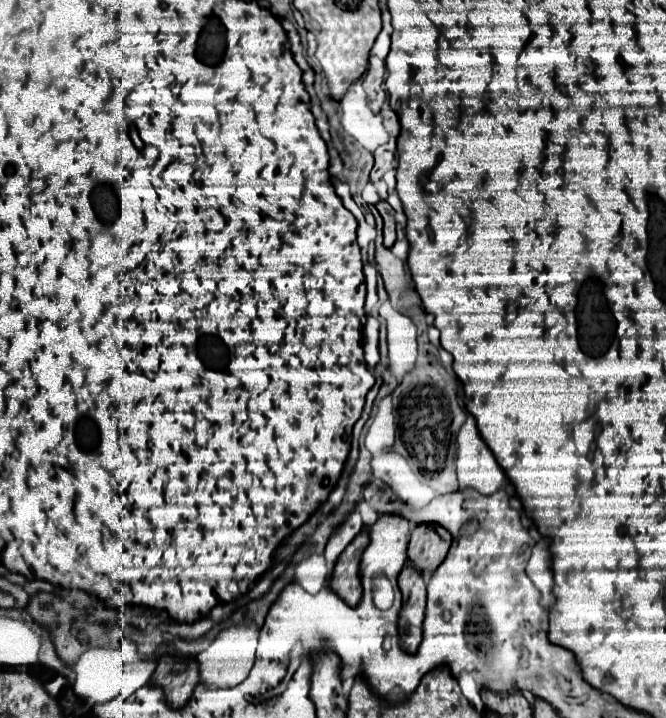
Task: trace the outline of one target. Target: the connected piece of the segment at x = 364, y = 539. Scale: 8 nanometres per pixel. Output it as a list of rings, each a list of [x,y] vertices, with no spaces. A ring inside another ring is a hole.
[[[362,530],[358,538],[350,542],[350,546],[340,554],[334,572],[330,576],[330,590],[338,594],[348,606],[354,608],[354,604],[360,602],[362,596],[362,584],[358,576],[358,564],[364,548],[368,546],[368,532]]]

